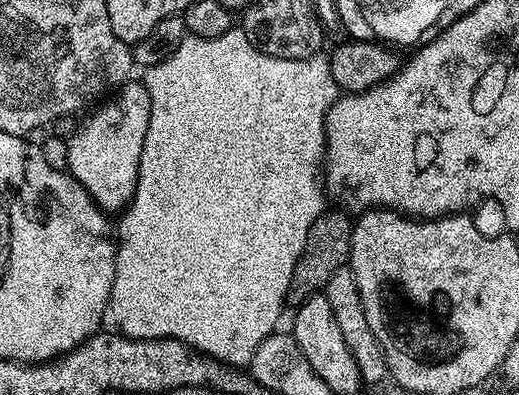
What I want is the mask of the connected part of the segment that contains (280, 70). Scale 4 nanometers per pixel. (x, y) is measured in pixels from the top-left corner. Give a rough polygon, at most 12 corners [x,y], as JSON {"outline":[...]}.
{"outline":[[330,59],[145,70],[109,316],[249,366],[324,212]]}

